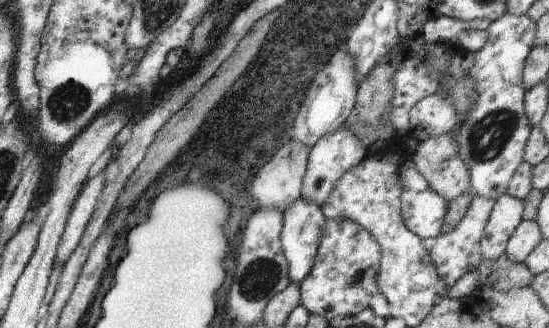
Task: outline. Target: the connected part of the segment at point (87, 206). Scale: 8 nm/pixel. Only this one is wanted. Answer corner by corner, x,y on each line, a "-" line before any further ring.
110,163
95,177
87,179
73,203
61,242
57,247
56,261
59,266
64,266
77,244
81,242
83,232
85,232
84,228
87,226
91,214
93,214
95,203
105,186
107,168

